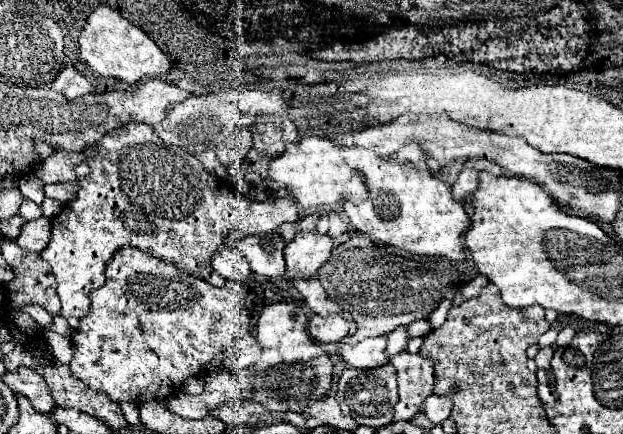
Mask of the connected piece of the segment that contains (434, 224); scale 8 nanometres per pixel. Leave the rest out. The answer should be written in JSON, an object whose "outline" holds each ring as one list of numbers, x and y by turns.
{"outline":[[340,136,332,138,346,156,346,160,358,168,370,188,370,198,362,204,344,202,344,212,356,232,368,234,378,244,388,244,402,248,416,256,444,256,456,262,466,260,462,238,470,228,470,220,464,212,464,206,452,200,450,188,434,178,426,168,424,152,418,146,404,146,398,152,398,158,380,158,374,150,364,150,354,144,346,146]]}

